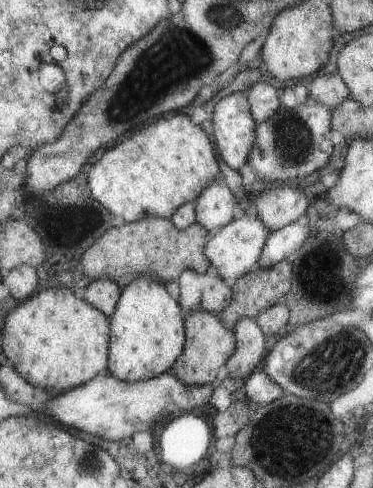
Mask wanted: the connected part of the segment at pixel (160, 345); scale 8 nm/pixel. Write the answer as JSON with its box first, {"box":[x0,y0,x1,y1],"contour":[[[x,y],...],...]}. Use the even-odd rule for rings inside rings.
{"box":[106,276,185,382],"contour":[[[138,276],[120,291],[108,318],[109,336],[106,371],[125,382],[137,382],[168,372],[180,355],[185,340],[184,313],[164,288],[150,276]]]}

